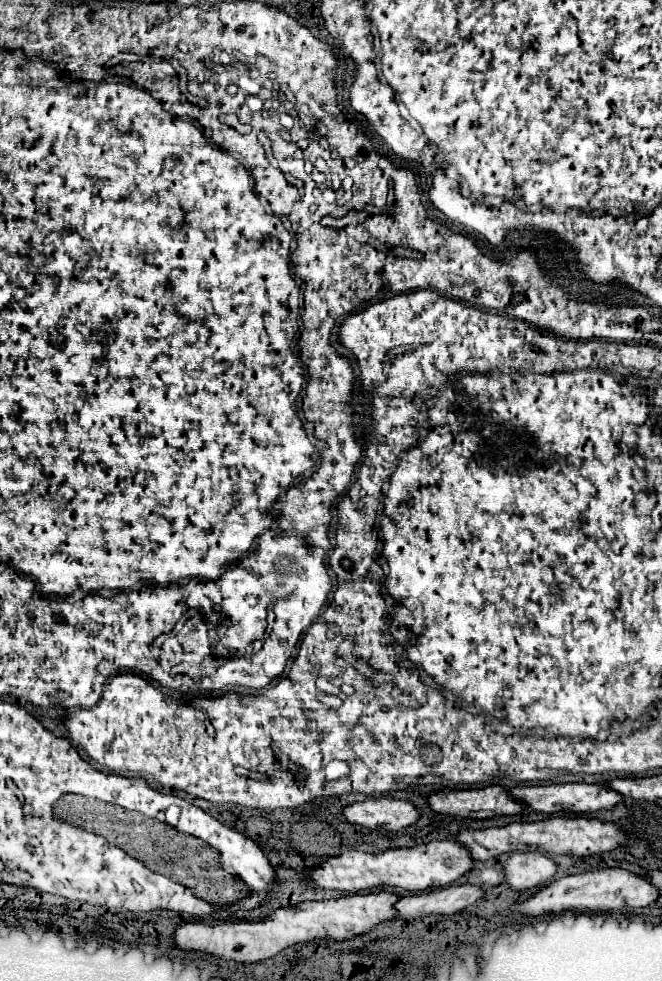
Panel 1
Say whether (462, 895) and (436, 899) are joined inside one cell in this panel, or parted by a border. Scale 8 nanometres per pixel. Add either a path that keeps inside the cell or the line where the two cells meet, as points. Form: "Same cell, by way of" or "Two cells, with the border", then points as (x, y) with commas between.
Same cell, by way of (449, 893)

